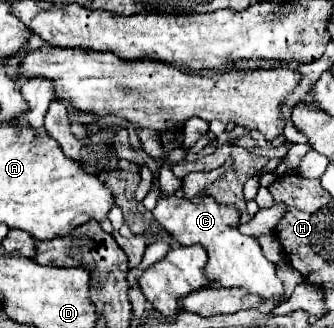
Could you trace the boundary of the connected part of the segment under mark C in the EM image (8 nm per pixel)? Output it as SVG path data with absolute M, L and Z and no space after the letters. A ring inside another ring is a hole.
M183 186L175 192L175 194L159 194L157 198L157 206L153 208L153 218L169 232L169 236L173 236L181 246L191 246L191 244L201 244L207 254L207 266L205 272L209 276L209 280L213 280L215 284L221 284L223 288L245 288L247 292L255 292L259 294L265 304L263 308L269 310L277 304L281 304L281 300L277 296L283 294L283 286L275 274L275 266L263 256L259 242L253 236L243 236L239 232L239 216L235 208L219 204L217 200L213 200L213 196L201 192L195 198L187 200Z

